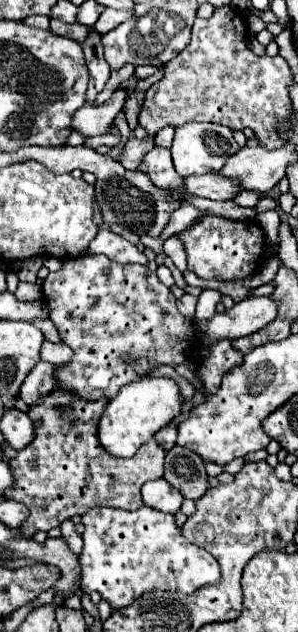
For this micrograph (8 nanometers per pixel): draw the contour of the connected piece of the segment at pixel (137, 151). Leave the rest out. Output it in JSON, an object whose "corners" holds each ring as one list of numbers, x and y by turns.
{"corners":[[148,134,148,136,142,138,142,140,130,138,130,140,124,144,122,152,120,152,120,164,122,164,124,168,128,168,128,170,136,170,136,168,140,166,142,158,144,158,152,148,154,148,154,136,152,136,152,134]]}

